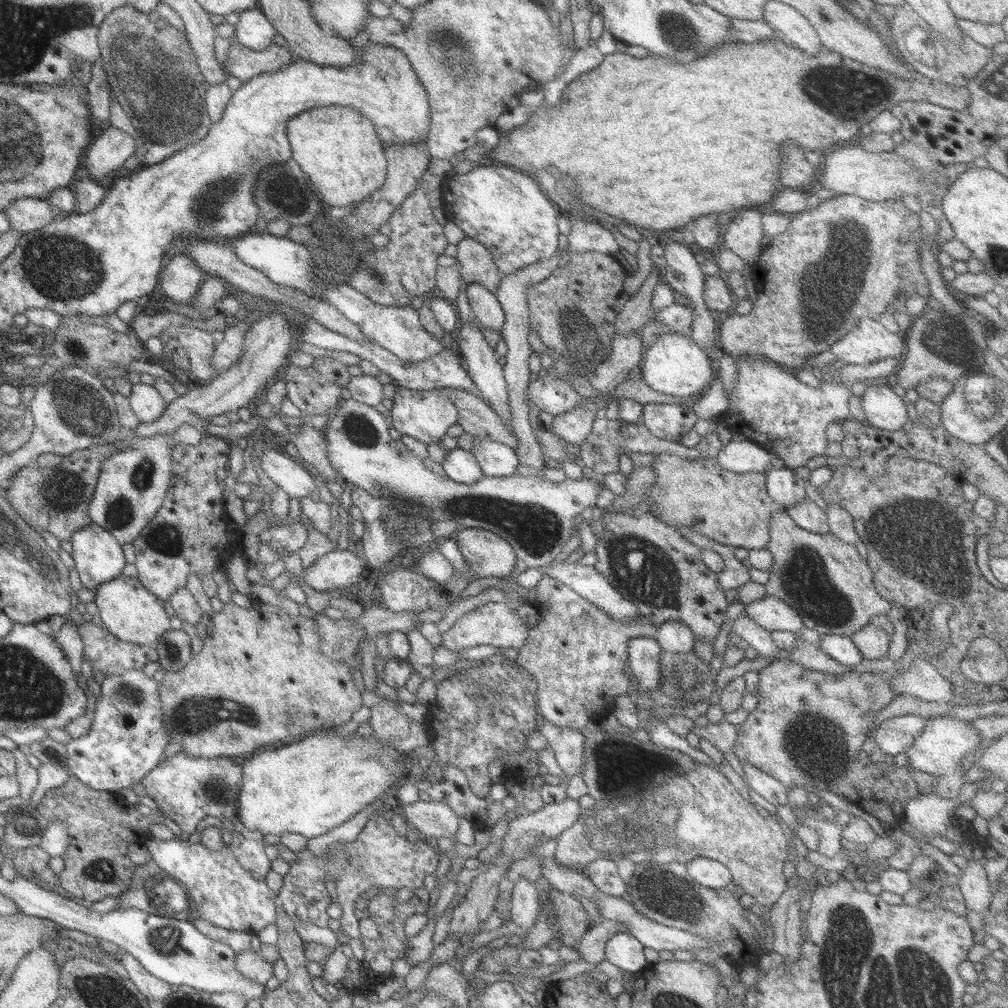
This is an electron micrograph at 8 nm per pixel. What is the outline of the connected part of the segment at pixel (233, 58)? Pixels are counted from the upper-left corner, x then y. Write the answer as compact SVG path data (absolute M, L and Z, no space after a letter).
M231 40L228 56L222 62L222 67L227 75L246 82L258 74L280 70L294 59L296 58L286 46L273 44L257 51Z

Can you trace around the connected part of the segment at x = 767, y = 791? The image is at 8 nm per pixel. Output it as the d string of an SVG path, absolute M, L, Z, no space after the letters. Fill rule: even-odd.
M742 763L742 769L746 774L744 779L746 786L754 790L765 798L770 804L774 806L784 806L789 804L787 799L788 789L775 778L768 776L748 763Z

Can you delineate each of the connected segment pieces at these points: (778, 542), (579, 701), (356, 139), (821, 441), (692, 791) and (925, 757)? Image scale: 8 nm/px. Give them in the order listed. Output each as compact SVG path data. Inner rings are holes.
M786 511L773 512L770 516L769 537L765 549L770 551L773 563L772 568L767 570L769 580L765 584L765 593L783 600L797 610L804 627L812 628L822 635L850 637L868 625L872 617L887 615L890 611L891 602L876 592L872 569L854 545L841 541L830 532L825 535L808 532L800 528Z
M545 574L537 582L534 594L536 597L532 602L540 612L540 620L535 627L528 629L527 639L518 649L519 655L514 662L536 681L536 710L537 714L540 714L540 720L556 728L580 731L596 714L604 714L606 704L614 704L614 700L622 694L629 695L633 692L632 684L624 670L629 662L629 640L641 636L653 638L658 626L646 617L640 617L627 625L614 620L571 588Z
M323 106L308 109L288 121L286 137L291 146L291 158L304 171L311 182L311 189L326 208L346 207L353 202L360 204L383 185L387 173L385 147L373 122L352 107Z
M740 358L737 360L737 367L736 384L732 390L726 392L730 405L720 416L719 421L724 422L734 432L744 435L757 445L761 445L769 453L780 457L785 467L798 470L808 460L815 456L824 455L826 447L830 443L825 431L827 426L831 422L841 422L851 417L848 399L853 393L850 387L843 383L836 383L826 378L821 381L820 387L809 387L792 372L783 370L783 367L764 358Z
M700 765L656 789L644 789L638 794L619 799L596 801L590 808L584 808L578 821L557 837L555 853L551 858L559 865L576 869L592 862L594 856L605 856L606 860L615 862L628 858L636 865L648 861L686 865L699 856L709 858L726 866L731 872L733 884L752 896L758 906L765 908L765 913L760 915L760 919L763 919L788 887L782 868L788 859L789 831L776 819L760 816L756 805L744 799L719 768Z
M938 717L925 720L922 733L916 736L916 742L906 750L908 766L914 770L937 778L934 794L945 799L957 799L960 788L966 784L965 773L960 761L974 754L976 746L984 739L974 728L974 723L962 721L954 717Z

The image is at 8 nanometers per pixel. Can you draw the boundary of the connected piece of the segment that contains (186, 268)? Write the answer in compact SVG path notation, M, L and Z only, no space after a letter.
M178 250L160 274L160 288L168 300L191 303L202 283L202 275L196 263Z

